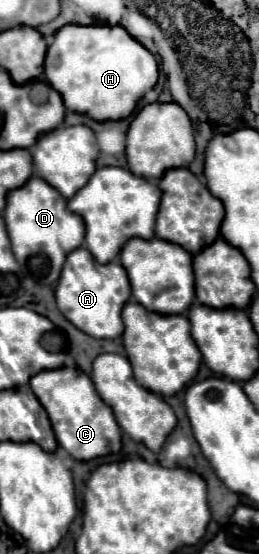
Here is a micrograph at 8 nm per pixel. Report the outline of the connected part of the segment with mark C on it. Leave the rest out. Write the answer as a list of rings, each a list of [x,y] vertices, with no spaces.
[[[61,367],[41,371],[31,377],[31,389],[39,403],[47,409],[59,445],[77,461],[91,461],[109,453],[121,451],[121,429],[113,419],[113,411],[101,403],[93,381],[77,367]]]

